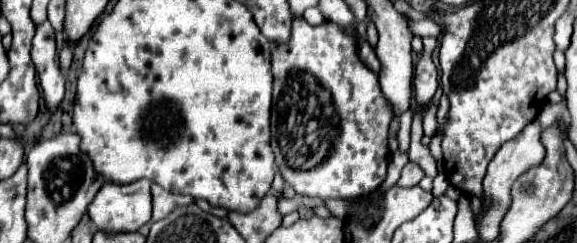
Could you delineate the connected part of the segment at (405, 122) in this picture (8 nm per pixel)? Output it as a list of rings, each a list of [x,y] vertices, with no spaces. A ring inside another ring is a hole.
[[[412,107],[400,116],[398,132],[399,152],[408,152],[410,144],[410,131],[414,111]]]

